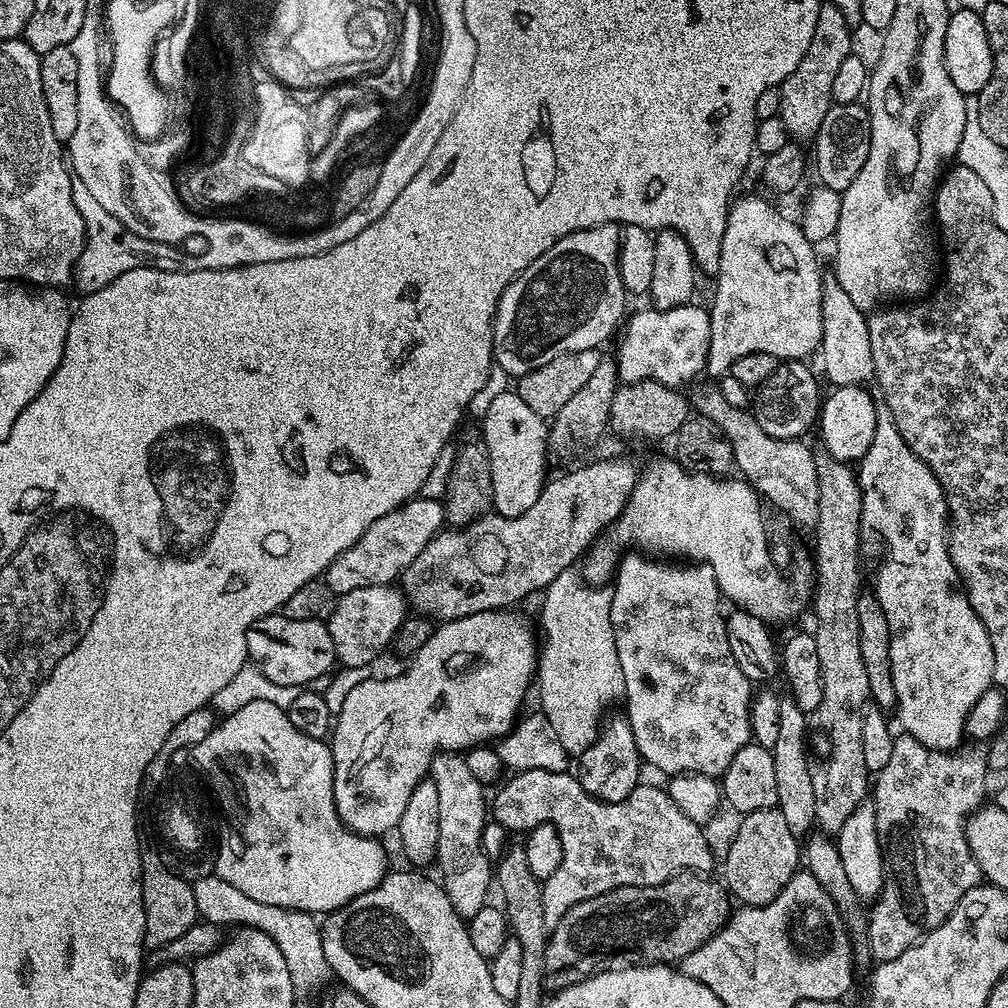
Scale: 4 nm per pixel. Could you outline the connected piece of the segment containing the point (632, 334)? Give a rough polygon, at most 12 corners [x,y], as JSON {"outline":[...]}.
{"outline":[[704,306],[629,315],[614,356],[623,383],[680,388],[703,373]]}

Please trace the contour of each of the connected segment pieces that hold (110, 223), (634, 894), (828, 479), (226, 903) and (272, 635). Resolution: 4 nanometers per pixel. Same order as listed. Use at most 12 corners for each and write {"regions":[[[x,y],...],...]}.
{"regions":[[[73,179],[84,249],[75,287],[87,294],[126,270],[210,270],[220,248],[197,257],[134,234]],[[712,878],[580,900],[551,929],[545,989],[672,966],[730,915]],[[816,457],[816,628],[828,753],[812,769],[816,824],[865,803],[858,642],[860,481]],[[215,874],[193,880],[196,914],[274,938],[297,993],[330,980],[313,913],[254,904]],[[263,616],[246,633],[249,661],[299,689],[337,663],[323,619]]]}

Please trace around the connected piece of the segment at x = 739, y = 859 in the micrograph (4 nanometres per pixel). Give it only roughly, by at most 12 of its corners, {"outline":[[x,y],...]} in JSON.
{"outline":[[777,807],[747,813],[724,856],[741,905],[778,898],[802,844]]}

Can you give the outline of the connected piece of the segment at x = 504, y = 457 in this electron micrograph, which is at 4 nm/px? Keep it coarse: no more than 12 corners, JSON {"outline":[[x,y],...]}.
{"outline":[[507,390],[490,411],[491,507],[526,514],[544,488],[545,417]]}

